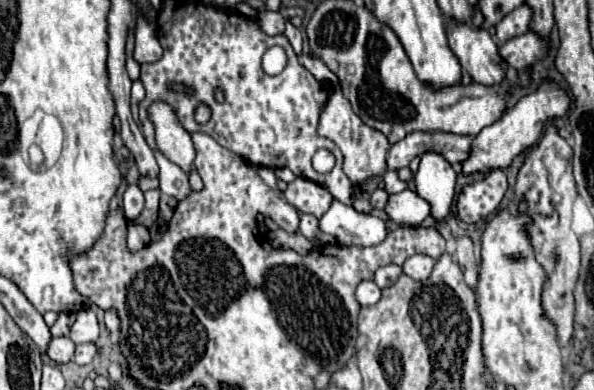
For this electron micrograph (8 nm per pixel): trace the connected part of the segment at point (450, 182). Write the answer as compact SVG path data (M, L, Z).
M424 152L420 158L418 172L414 174L416 192L432 206L432 216L436 220L446 218L454 198L456 172L450 162L436 152Z

